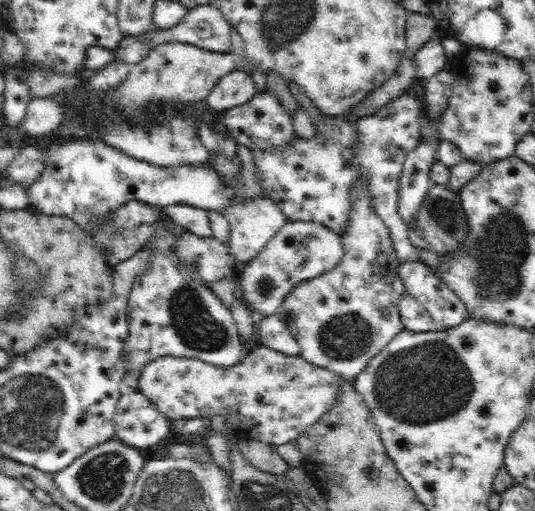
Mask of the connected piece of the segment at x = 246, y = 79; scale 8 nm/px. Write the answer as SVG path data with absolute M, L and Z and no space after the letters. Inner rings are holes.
M236 69L225 75L210 91L208 105L217 112L243 106L258 93L251 73Z

